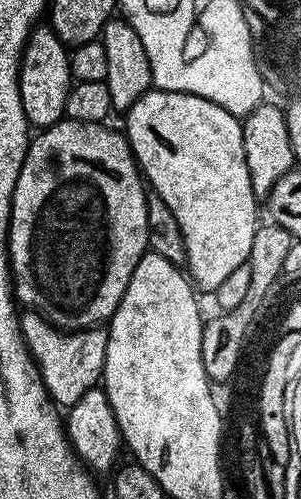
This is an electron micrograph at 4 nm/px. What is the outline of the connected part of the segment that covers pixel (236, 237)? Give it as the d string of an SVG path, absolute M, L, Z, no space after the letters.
M148 89L134 105L125 112L125 134L131 145L131 154L139 164L150 190L169 205L177 219L184 237L186 255L185 271L192 284L200 292L214 293L233 273L233 269L247 262L253 249L255 203L253 185L249 177L249 165L245 161L245 141L240 116L221 109L205 97L190 95L184 91L161 91Z

